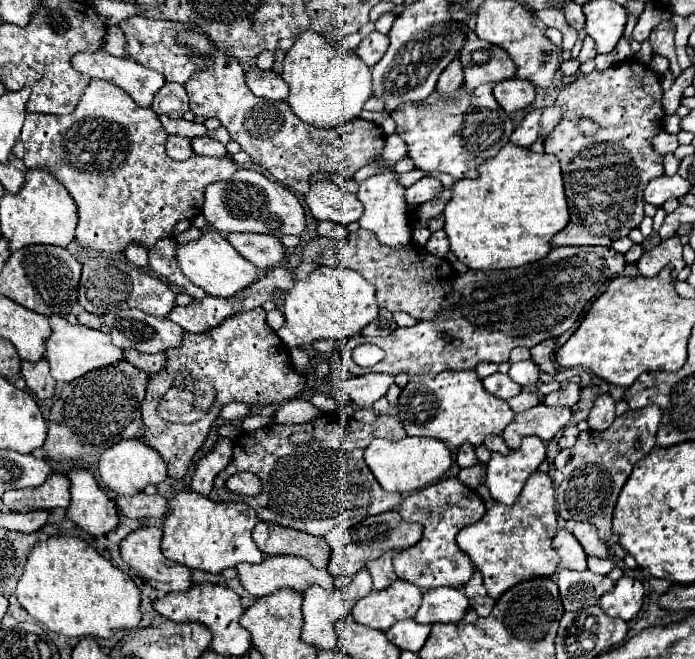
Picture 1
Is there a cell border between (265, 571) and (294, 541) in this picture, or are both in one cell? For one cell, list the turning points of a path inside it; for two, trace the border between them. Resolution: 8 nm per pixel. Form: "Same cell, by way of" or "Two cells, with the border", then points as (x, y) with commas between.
Two cells, with the border (266, 556), (278, 554), (301, 556), (302, 558), (309, 560), (312, 563), (312, 566), (315, 566), (319, 569), (327, 569)

